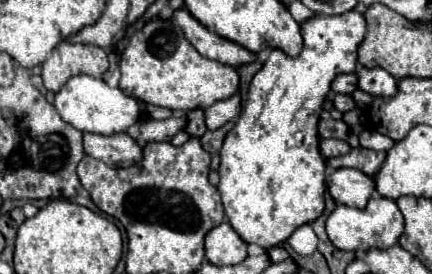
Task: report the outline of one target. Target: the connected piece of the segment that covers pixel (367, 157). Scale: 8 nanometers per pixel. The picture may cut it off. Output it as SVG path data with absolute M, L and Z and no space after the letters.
M353 148L349 154L339 156L339 158L331 158L329 166L333 168L355 168L355 170L363 170L369 176L375 176L379 172L379 168L383 166L387 158L387 152L375 152L375 150L367 150L367 148Z

